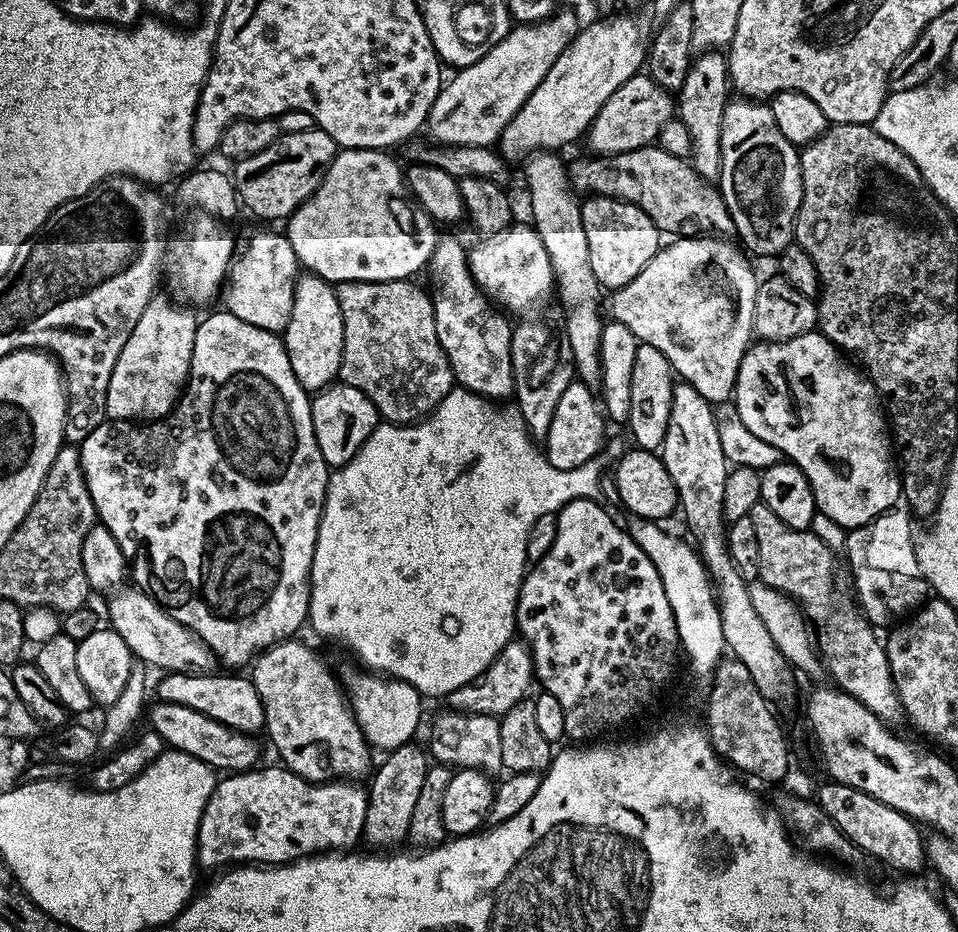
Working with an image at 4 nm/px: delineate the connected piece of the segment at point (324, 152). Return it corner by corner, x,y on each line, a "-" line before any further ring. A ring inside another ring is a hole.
313,126
305,132
285,132
266,150
258,150
245,160
235,161
236,172
231,173
239,203
244,204
260,220
287,221
318,190
330,162
336,157
338,146
330,134

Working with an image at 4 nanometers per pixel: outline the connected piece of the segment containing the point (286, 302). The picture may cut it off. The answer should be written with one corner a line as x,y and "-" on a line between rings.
256,232
249,238
244,253
241,256
239,253
238,259
231,265
230,283
222,296
223,307
230,314
242,318
242,322
250,322
250,326
258,326
267,332
283,333
284,327
290,322
296,277
301,272
300,261
287,235

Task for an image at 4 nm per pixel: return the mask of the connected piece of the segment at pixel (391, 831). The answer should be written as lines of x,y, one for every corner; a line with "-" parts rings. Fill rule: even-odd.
409,742
398,746
385,755
384,761
371,773
370,786
368,785
368,806
366,818
363,822
361,839
372,850
388,850
393,846
400,846
404,839
409,839
409,832
414,818
414,806
422,791
422,784
430,767
430,756
416,742
-
391,844
396,844
392,845
-
380,847
380,848
376,848
-
389,847
389,848
388,848

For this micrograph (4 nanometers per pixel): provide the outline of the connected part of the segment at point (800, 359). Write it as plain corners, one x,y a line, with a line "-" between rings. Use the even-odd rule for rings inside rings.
818,330
788,340
759,341
747,349
741,360
732,397
734,407
738,410
739,420
745,424
746,430
750,430
750,434
762,438
762,442
770,442
770,446
779,450
781,457
787,458
791,463
800,467
802,474
806,474
806,478
810,482
810,490
816,499
818,511
826,514
826,518
833,520
842,530
851,530
870,523
883,512
887,512
889,508
897,507
902,496
900,473
897,461
894,459
894,444
889,436
890,425
886,419
885,409
882,407
880,394
867,375
859,367
852,368
851,363
853,364
853,361

